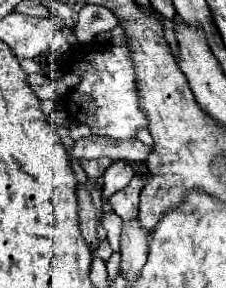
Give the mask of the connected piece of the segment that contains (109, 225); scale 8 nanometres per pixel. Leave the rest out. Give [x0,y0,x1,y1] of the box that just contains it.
[101,212,122,250]

